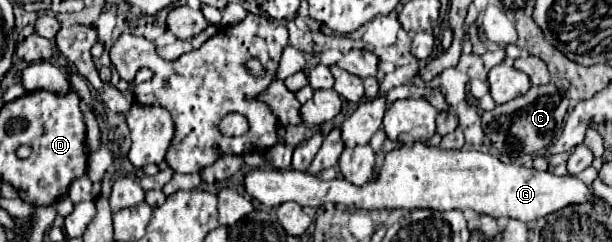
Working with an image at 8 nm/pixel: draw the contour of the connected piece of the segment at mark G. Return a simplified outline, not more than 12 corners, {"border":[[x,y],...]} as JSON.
{"border":[[414,142],[376,178],[256,168],[264,206],[474,210],[536,222],[594,198],[574,176]]}

